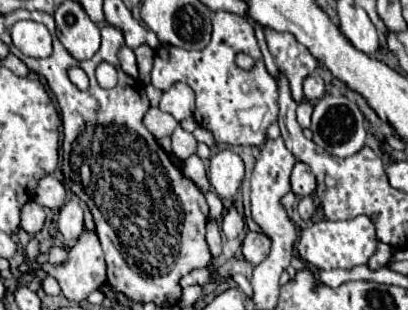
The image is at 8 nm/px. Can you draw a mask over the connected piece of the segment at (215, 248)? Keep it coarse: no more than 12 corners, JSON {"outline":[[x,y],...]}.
{"outline":[[217,223],[207,225],[207,245],[213,257],[221,255]]}

